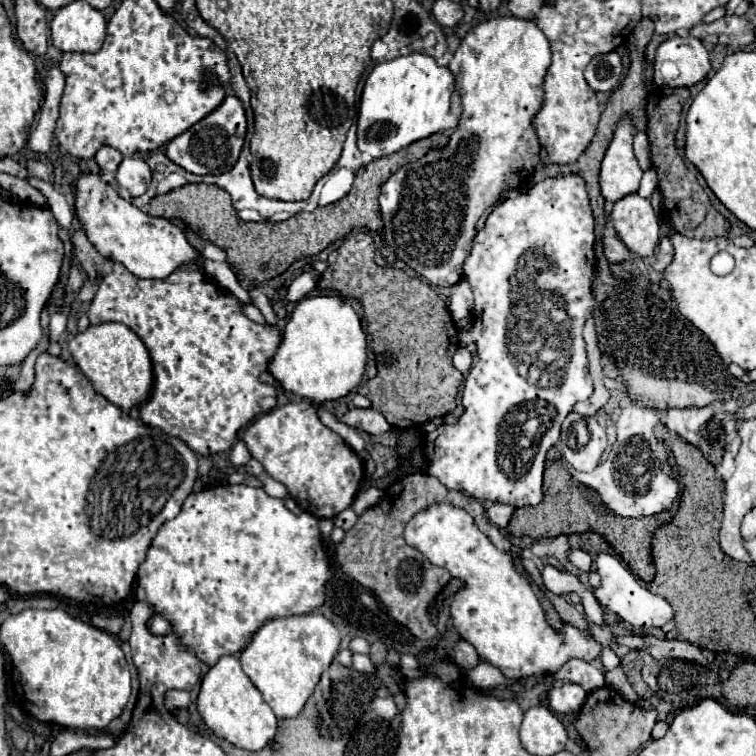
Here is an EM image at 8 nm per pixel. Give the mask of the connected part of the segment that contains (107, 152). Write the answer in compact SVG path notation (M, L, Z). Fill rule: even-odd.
M105 145L105 147L101 147L101 149L97 151L95 161L97 161L97 165L99 165L103 171L111 171L111 173L115 173L117 167L119 167L119 163L123 161L123 155L121 155L117 149Z

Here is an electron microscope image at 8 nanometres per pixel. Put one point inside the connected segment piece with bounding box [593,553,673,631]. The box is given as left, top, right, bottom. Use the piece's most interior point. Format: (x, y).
(621, 593)

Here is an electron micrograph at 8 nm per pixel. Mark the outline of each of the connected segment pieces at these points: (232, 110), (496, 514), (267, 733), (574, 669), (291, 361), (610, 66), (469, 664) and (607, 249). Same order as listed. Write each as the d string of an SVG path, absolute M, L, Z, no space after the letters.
M227 95L213 113L209 113L205 119L187 129L183 135L167 143L167 157L189 173L219 175L231 169L231 165L235 165L235 161L239 159L241 147L245 143L245 133L247 133L247 119L243 103L235 95Z
M491 503L487 507L487 517L493 525L497 527L507 527L509 519L513 515L513 507L511 505L505 505L505 503Z
M225 655L217 661L215 667L207 671L201 681L201 691L197 697L197 711L203 717L205 725L217 735L227 739L239 749L259 751L263 749L277 731L277 717L271 707L263 701L259 689L243 673L241 663L235 655Z
M569 659L557 673L555 677L559 681L567 681L567 683L577 683L581 685L587 693L599 689L605 685L605 677L603 673L593 667L591 663L583 661L583 659Z
M309 295L301 299L283 331L283 341L269 363L269 373L291 391L313 403L325 403L345 397L355 389L365 373L367 337L361 329L361 319L353 307L333 295Z
M611 51L605 55L597 55L585 69L585 81L595 91L613 91L623 75L621 57Z
M459 639L457 643L455 643L455 663L459 665L459 667L463 667L463 669L473 669L477 663L479 663L479 655L477 655L477 651L465 641L465 639Z
M605 233L601 243L603 243L603 253L609 263L621 263L621 261L629 261L633 257L633 253L611 233Z

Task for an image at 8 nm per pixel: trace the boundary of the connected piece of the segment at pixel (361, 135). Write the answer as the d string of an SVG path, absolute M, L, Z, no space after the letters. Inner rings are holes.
M409 53L391 61L375 65L365 81L359 121L357 121L357 145L373 159L391 155L419 139L457 129L461 117L459 91L455 75L449 67L441 67L435 57L427 53Z

